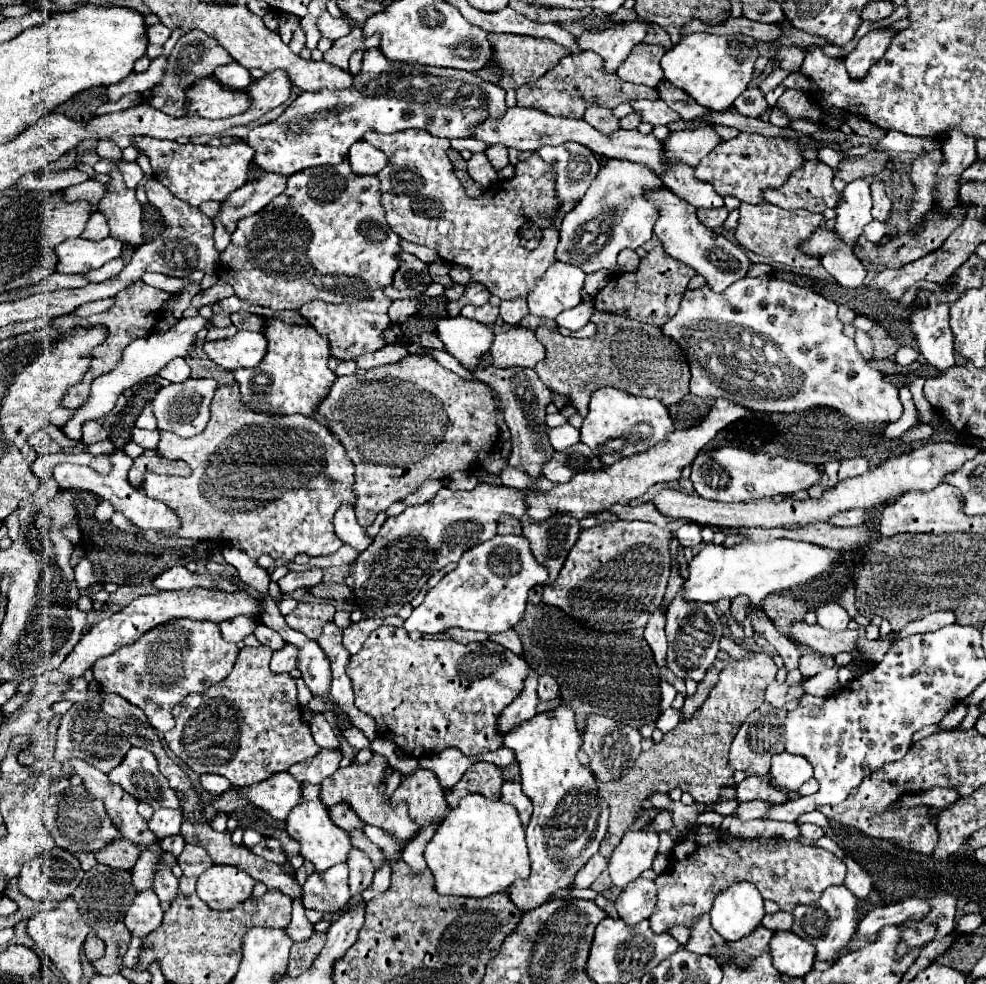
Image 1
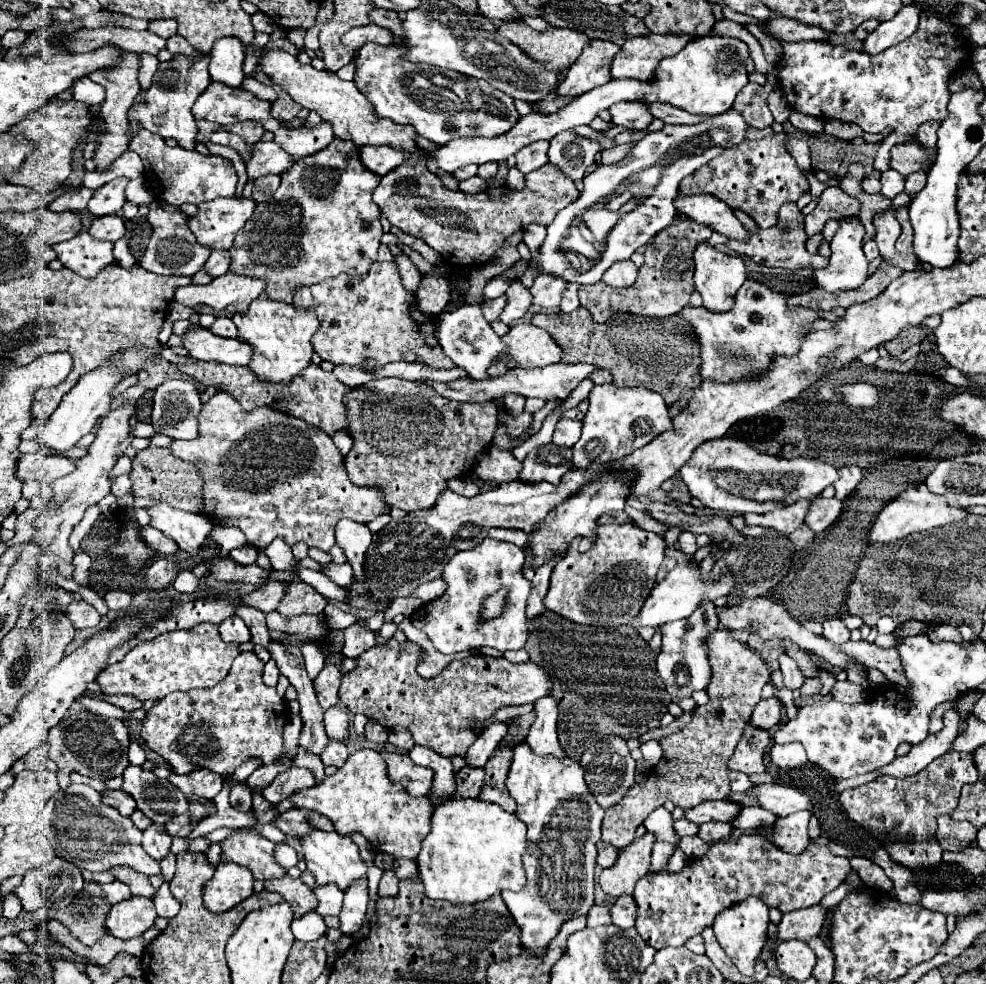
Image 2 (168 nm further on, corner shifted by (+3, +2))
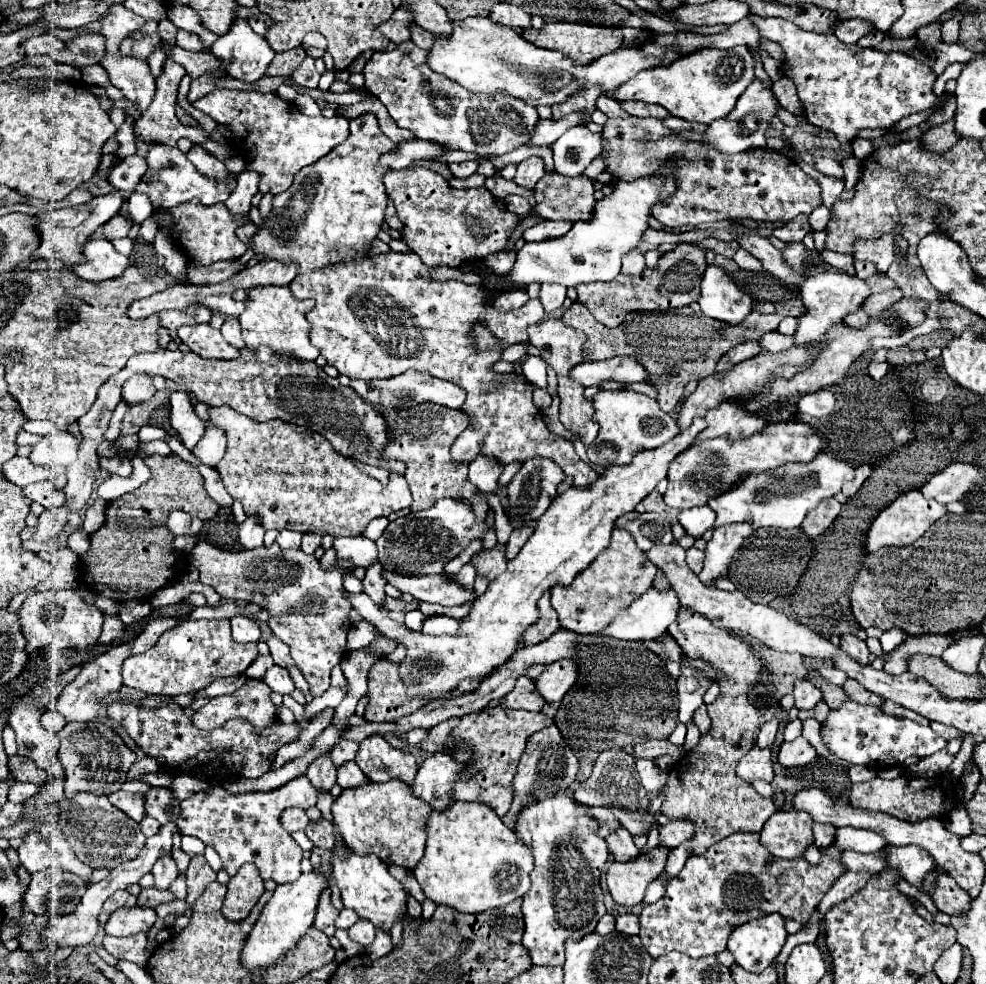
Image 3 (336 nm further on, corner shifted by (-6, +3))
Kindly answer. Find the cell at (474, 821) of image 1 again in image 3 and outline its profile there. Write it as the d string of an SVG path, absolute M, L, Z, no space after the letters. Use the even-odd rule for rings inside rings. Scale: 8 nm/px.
M455 801L445 811L433 811L429 819L429 837L423 859L413 869L415 879L429 899L437 905L449 905L461 913L481 913L487 909L503 907L517 897L523 897L529 889L529 873L533 871L531 849L519 839L519 835L509 829L501 817L485 803Z

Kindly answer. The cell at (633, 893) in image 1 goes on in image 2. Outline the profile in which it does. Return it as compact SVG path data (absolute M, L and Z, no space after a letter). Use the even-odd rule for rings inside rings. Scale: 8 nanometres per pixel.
M622 896L614 902L614 906L610 908L610 916L612 916L612 924L620 926L622 930L632 928L636 922L636 902L632 896Z

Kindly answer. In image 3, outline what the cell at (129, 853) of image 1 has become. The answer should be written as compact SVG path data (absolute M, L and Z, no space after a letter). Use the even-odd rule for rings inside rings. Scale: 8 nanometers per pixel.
M145 887L141 889L139 897L137 897L137 905L141 907L157 907L159 903L165 903L165 901L173 901L175 895L171 891L163 891L163 889L157 889L157 887Z

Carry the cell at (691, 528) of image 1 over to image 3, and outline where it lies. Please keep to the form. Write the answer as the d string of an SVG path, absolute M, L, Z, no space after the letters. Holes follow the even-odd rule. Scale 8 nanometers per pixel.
M691 547L691 549L687 551L687 563L693 567L695 573L699 573L699 571L703 569L703 559L705 559L705 553L703 553L701 549Z

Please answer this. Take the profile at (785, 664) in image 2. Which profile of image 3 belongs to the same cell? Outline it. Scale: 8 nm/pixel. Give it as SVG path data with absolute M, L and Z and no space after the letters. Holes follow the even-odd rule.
M807 679L795 681L793 697L795 697L795 707L799 707L799 709L813 709L823 699L821 691Z

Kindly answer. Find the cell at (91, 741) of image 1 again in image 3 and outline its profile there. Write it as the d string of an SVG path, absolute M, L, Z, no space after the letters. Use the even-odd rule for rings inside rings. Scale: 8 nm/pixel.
M73 721L67 723L57 735L61 739L59 759L65 771L65 797L69 799L77 791L91 791L99 795L111 795L119 791L127 781L129 767L137 761L135 751L121 739L121 735L113 727L99 721Z

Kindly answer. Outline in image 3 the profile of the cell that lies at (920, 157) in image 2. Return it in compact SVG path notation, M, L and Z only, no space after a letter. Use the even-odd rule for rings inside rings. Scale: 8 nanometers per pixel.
M953 119L943 123L943 125L937 125L937 127L931 127L929 131L925 131L921 141L923 141L923 149L927 149L931 153L949 151L959 141L959 135L955 133L955 127L953 127Z

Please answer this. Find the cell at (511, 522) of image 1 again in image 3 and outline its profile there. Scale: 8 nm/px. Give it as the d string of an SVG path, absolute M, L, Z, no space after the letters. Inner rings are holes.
M521 527L521 529L513 529L509 541L507 541L507 549L509 549L509 559L513 559L521 547L527 543L527 539L533 535L531 527Z

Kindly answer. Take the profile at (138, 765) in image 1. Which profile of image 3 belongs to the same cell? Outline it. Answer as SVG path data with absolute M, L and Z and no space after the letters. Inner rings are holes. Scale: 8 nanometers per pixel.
M149 787L145 793L145 813L157 819L161 825L169 821L177 821L181 815L179 799L175 799L173 789L169 787Z

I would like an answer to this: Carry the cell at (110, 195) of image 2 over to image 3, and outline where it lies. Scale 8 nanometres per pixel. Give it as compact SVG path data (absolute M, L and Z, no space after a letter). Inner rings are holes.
M113 191L109 195L99 195L93 197L87 205L79 205L79 207L67 207L67 209L57 209L57 211L49 211L49 213L41 213L39 215L39 235L41 235L41 243L35 251L37 257L41 259L49 259L49 261L63 261L67 265L75 265L83 261L83 245L89 239L89 235L93 235L93 231L107 223L113 215L119 213L121 205L123 205L123 195L119 191Z

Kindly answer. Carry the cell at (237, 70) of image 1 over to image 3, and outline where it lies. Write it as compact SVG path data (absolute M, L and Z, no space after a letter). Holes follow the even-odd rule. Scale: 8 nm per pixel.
M237 19L233 29L213 43L211 53L233 79L241 79L245 83L261 79L275 57L273 47L259 37L245 19Z

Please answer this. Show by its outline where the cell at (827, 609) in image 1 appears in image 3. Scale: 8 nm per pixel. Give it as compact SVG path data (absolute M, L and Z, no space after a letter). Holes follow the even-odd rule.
M845 633L845 635L841 635L839 643L851 657L857 657L859 661L869 661L869 649L867 649L865 641L861 641L859 637Z

